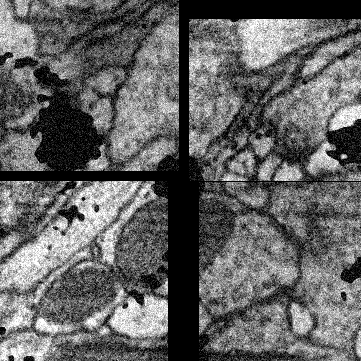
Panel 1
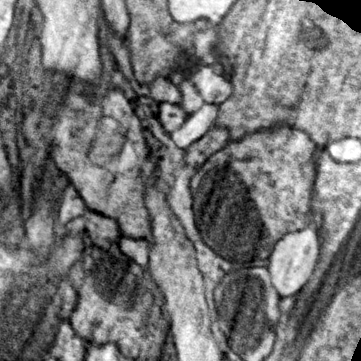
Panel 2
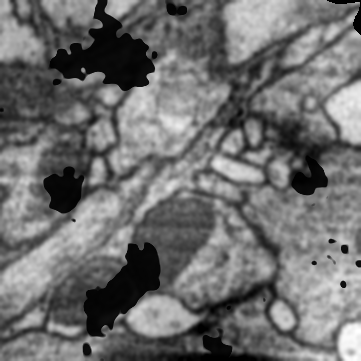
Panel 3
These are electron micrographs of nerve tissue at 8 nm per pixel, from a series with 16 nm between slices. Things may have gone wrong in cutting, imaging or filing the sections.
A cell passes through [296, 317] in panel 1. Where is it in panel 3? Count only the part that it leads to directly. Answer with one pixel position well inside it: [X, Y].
[280, 311]

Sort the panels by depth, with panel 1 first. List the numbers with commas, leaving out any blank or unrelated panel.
1, 2, 3

